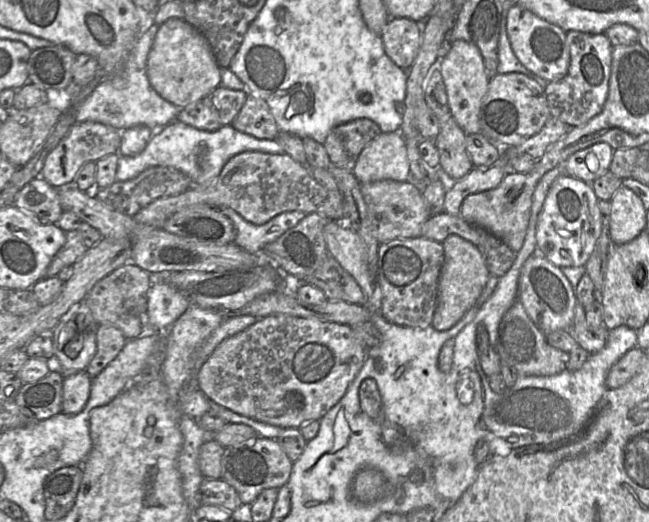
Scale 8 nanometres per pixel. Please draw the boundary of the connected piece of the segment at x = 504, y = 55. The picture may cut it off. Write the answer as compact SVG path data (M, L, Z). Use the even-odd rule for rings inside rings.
M507 7L503 8L501 25L500 25L500 35L498 41L498 66L497 73L506 74L511 72L522 73L529 78L532 78L537 83L539 83L543 88L546 88L548 81L544 78L529 71L515 56L512 51L510 41L506 30L506 18L507 18Z

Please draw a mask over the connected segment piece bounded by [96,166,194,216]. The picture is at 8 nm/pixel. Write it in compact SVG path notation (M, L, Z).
M167 166L147 168L138 176L127 181L115 181L112 185L100 188L96 198L114 210L129 216L134 216L153 201L180 194L193 186L193 181L185 173Z

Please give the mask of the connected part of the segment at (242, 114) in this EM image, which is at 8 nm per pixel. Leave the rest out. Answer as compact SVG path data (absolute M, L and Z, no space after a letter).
M247 94L244 104L231 125L238 131L258 139L276 139L279 129L267 103Z

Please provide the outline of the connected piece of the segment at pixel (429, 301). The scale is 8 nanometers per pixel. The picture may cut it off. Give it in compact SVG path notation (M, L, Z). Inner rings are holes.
M422 238L394 239L379 245L377 280L382 289L381 315L396 325L427 328L437 306L438 282L444 262L440 242Z

